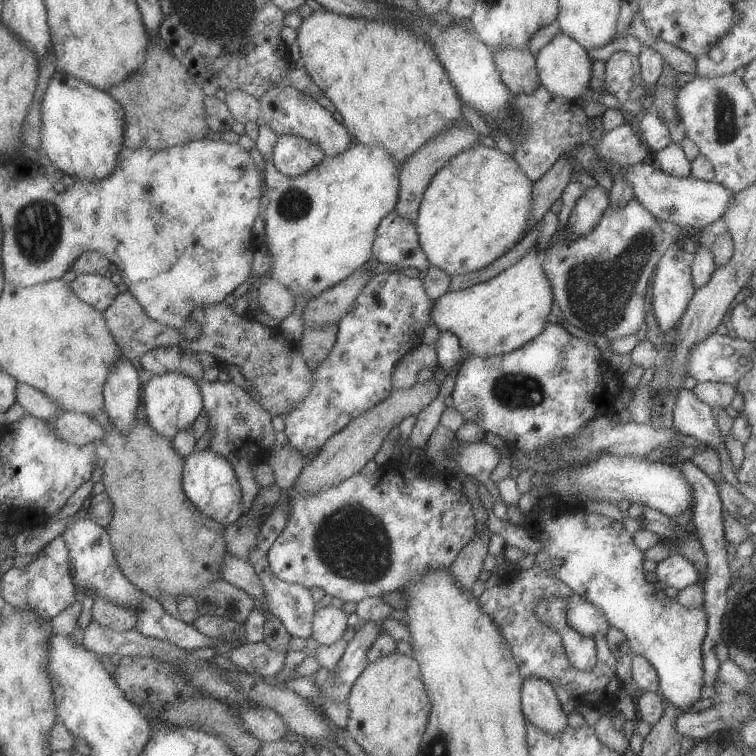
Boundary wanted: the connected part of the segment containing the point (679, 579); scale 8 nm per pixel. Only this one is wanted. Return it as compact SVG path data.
M671 553L668 558L657 563L656 569L650 577L666 586L682 590L684 587L698 582L700 569L702 566L692 564L683 554Z

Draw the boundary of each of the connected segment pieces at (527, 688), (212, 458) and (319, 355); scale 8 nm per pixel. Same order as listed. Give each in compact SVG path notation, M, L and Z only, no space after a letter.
M523 678L522 708L530 724L546 734L562 734L568 728L568 714L552 684L542 678Z
M210 449L194 450L184 459L182 472L184 492L190 502L202 514L228 526L236 522L243 514L243 494L238 477L232 468L231 462L220 454L214 454Z
M337 324L318 326L318 328L309 326L303 328L302 339L299 341L300 350L306 366L312 372L328 358L332 347L336 344L337 334Z

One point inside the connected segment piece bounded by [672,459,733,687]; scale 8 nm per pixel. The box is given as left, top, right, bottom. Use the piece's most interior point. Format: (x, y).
(708, 507)

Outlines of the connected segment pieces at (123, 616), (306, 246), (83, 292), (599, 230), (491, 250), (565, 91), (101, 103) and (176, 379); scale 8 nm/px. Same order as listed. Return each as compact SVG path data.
M96 598L92 607L92 620L100 626L111 628L116 632L124 632L135 628L138 614L132 608L114 604L108 598Z
M358 141L334 158L324 157L316 168L302 176L286 176L276 170L273 160L266 160L265 183L269 201L264 203L264 217L266 246L272 261L266 276L284 284L295 297L314 298L362 268L372 256L378 224L398 204L400 171L383 146L364 146Z
M77 275L70 283L70 288L80 300L100 312L105 311L119 293L117 286L112 283L110 275Z
M630 200L618 208L608 207L598 226L586 236L574 232L562 232L560 229L550 239L550 248L543 255L543 267L546 278L552 284L554 300L558 302L562 316L575 332L592 340L604 336L612 341L616 338L636 334L644 327L646 318L646 300L649 299L648 282L654 276L659 263L662 242L662 226L638 200Z
M476 143L450 158L426 188L415 222L421 247L430 264L450 276L460 276L478 272L510 252L527 231L533 186L533 181L522 172L514 157L496 146Z
M560 32L554 40L550 40L535 55L541 84L544 85L554 96L570 99L580 104L584 99L586 90L589 89L592 78L592 61L587 50L570 38L567 34Z
M56 71L52 78L49 80L48 88L46 88L46 92L44 92L44 96L42 96L42 104L40 104L40 112L42 114L42 128L41 132L41 140L42 140L42 149L43 154L48 155L48 158L55 165L58 170L60 170L64 176L71 176L76 178L76 182L96 182L96 180L102 180L103 178L108 178L116 168L119 167L118 161L118 152L122 150L124 147L124 127L126 126L125 122L125 110L121 106L120 103L109 93L100 90L99 88L94 88L94 86L90 86L90 84L86 84L86 82L80 82L80 80L76 80L76 78L72 78L72 76L68 76L68 74L60 74L60 72Z
M180 372L153 375L144 386L146 421L154 432L172 440L180 430L190 430L203 410L202 392L194 378Z

